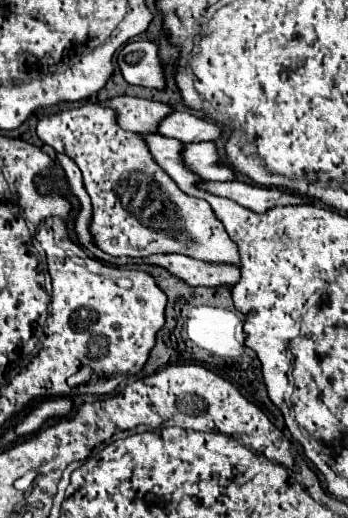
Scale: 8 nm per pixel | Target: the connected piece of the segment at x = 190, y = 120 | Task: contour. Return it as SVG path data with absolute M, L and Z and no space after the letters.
M170 113L170 117L160 123L160 135L178 139L182 143L216 141L222 135L222 127L192 113Z

